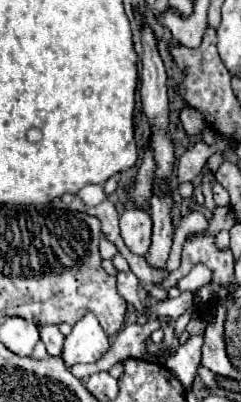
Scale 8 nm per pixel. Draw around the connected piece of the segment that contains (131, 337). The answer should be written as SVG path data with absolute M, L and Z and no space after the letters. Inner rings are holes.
M149 320L147 324L140 325L127 324L119 330L113 346L109 348L109 352L95 364L77 364L71 368L71 372L79 378L79 380L85 380L89 378L91 374L95 372L101 372L101 370L111 370L113 364L117 362L123 362L127 358L145 359L153 354L150 354L145 349L145 340L153 334L153 330L161 328L161 322L159 320Z

